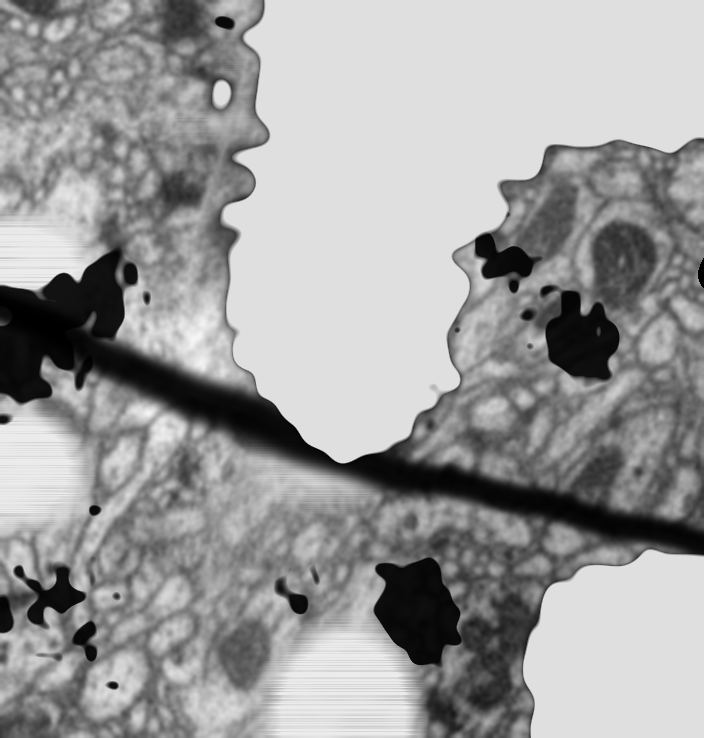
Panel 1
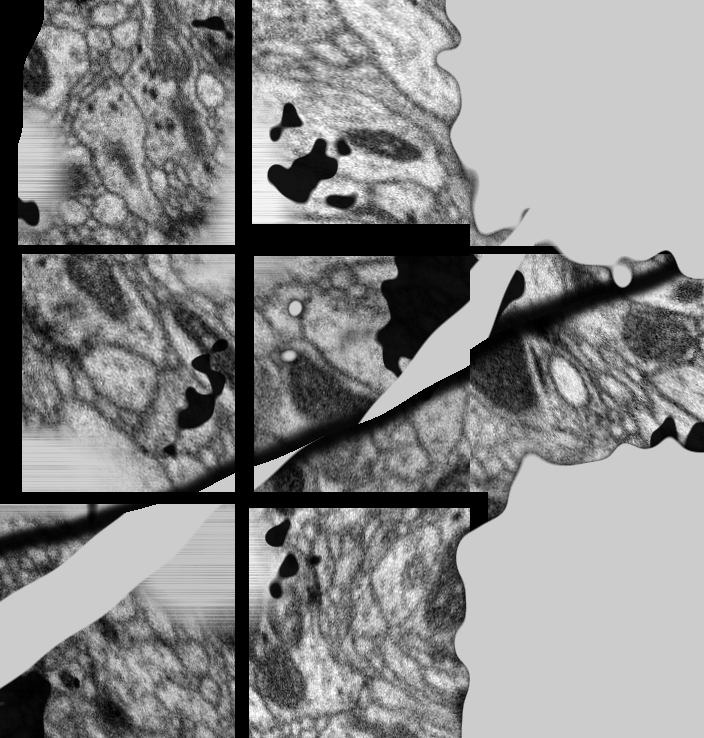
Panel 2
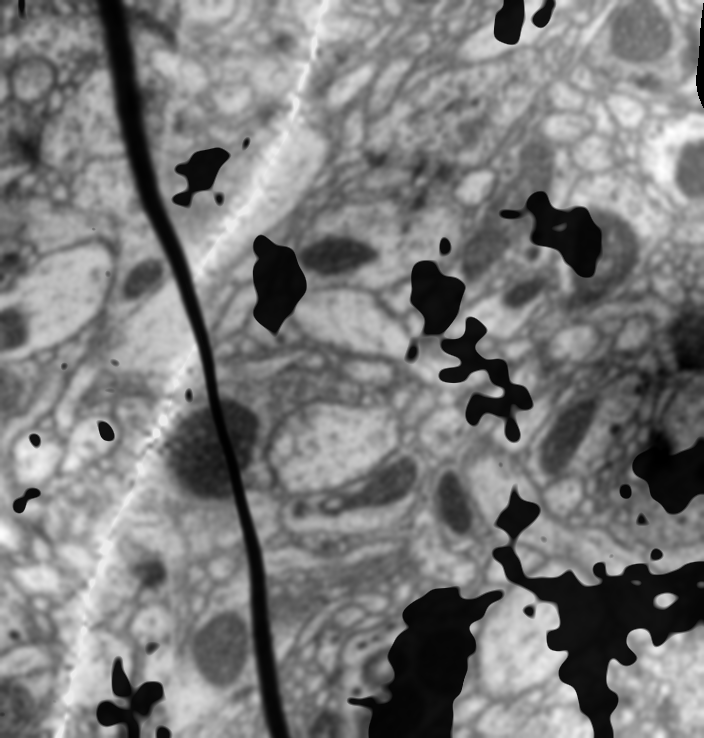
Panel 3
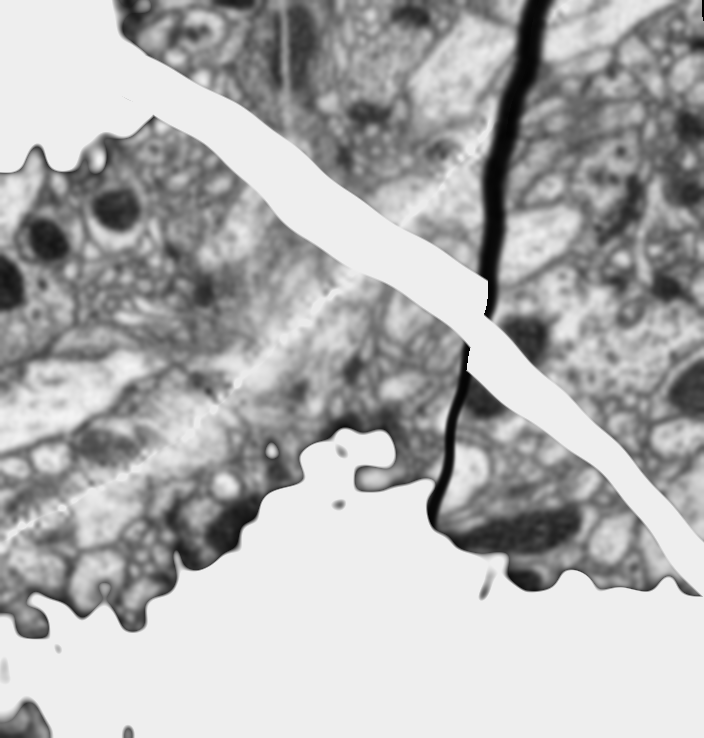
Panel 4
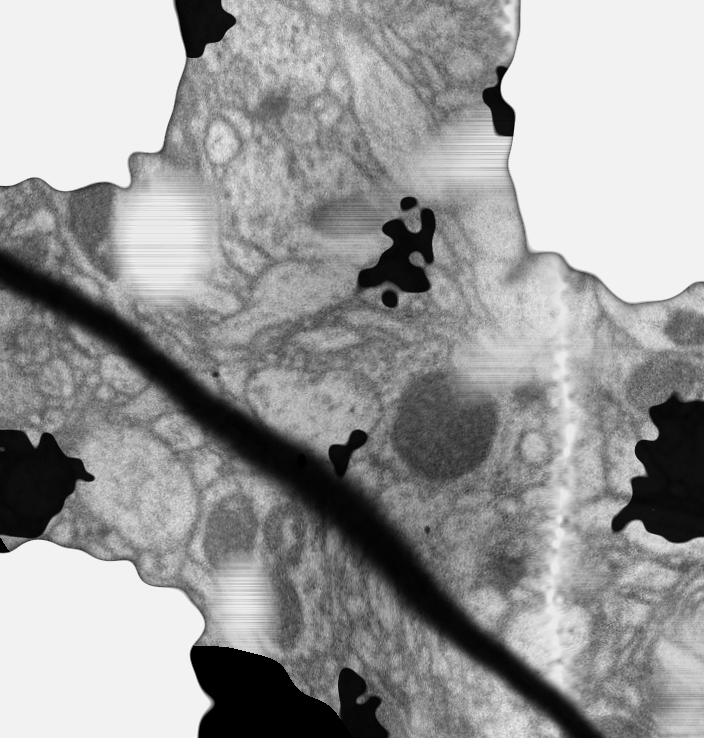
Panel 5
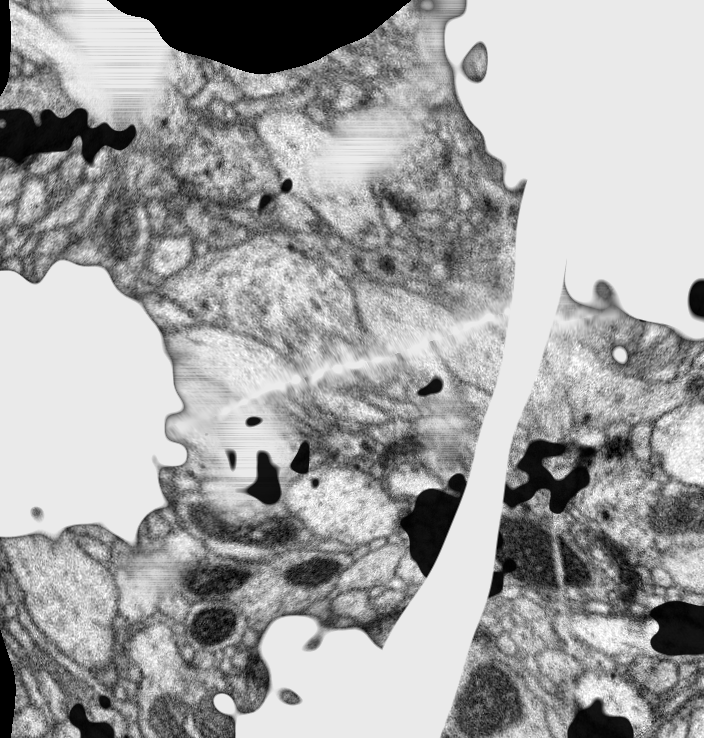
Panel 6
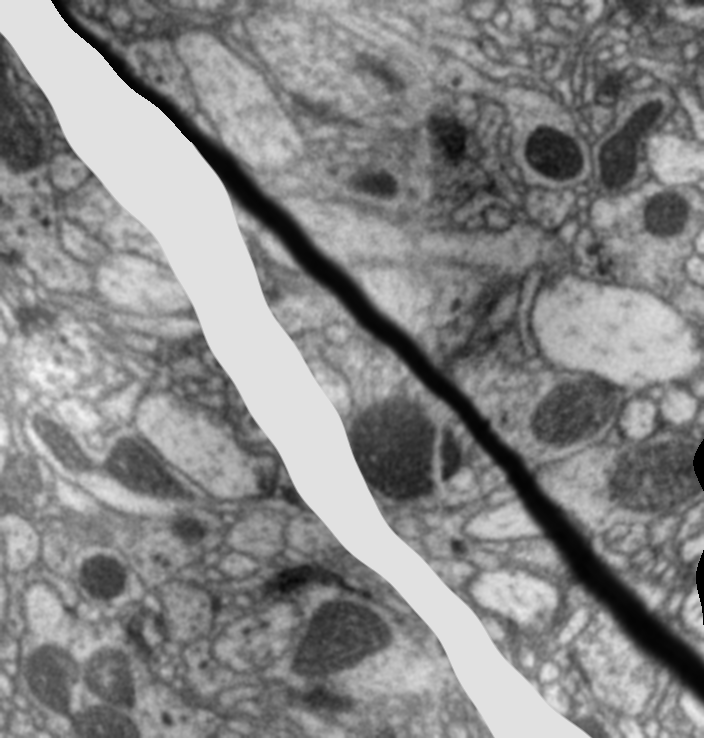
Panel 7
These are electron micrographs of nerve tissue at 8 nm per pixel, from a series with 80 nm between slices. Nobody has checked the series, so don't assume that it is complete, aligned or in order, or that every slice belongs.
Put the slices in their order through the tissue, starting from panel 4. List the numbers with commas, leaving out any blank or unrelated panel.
4, 6, 7, 2, 5, 3, 1

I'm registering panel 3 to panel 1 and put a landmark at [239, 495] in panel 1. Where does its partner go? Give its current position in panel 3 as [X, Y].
[189, 523]

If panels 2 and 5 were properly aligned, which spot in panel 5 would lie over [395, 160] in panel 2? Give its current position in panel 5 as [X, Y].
[366, 233]

